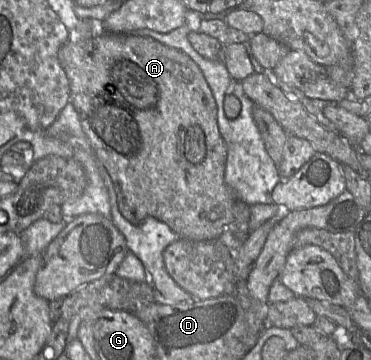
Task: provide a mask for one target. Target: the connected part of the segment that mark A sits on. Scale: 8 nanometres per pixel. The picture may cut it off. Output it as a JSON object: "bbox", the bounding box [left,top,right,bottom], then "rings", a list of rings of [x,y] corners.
{"bbox":[58,31,237,241],"rings":[[[106,31],[97,32],[96,35],[76,42],[68,40],[59,49],[58,59],[69,80],[69,101],[78,112],[83,131],[98,161],[105,167],[112,180],[118,207],[124,218],[131,224],[138,225],[147,217],[154,217],[167,224],[180,238],[195,241],[219,238],[233,220],[233,207],[237,198],[224,180],[227,146],[218,128],[216,100],[199,66],[185,53],[151,37]]]}

